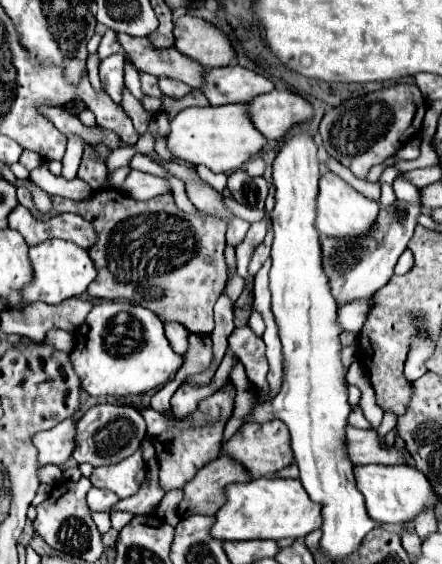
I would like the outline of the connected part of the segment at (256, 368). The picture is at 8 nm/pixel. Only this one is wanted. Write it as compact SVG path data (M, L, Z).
M237 327L231 333L229 349L241 359L247 369L247 377L251 383L263 393L263 401L269 399L269 383L267 383L267 357L265 357L265 343L259 335L255 335L249 327Z

